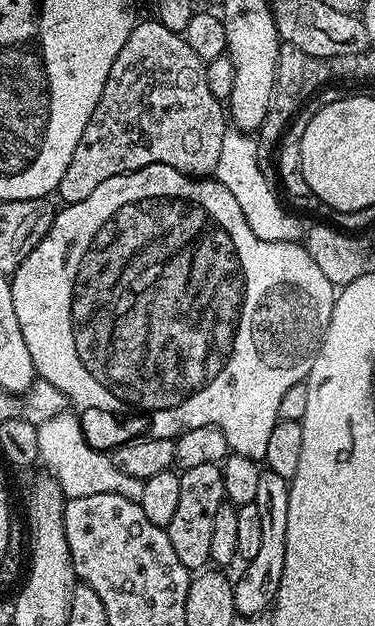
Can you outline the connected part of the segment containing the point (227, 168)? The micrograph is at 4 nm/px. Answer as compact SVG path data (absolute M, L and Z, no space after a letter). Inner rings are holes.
M237 129L227 130L224 145L220 149L220 158L214 177L225 186L240 206L249 228L256 237L264 241L292 243L299 240L297 217L282 208L275 194L275 188L268 185L264 173L258 168L258 141L253 134Z

